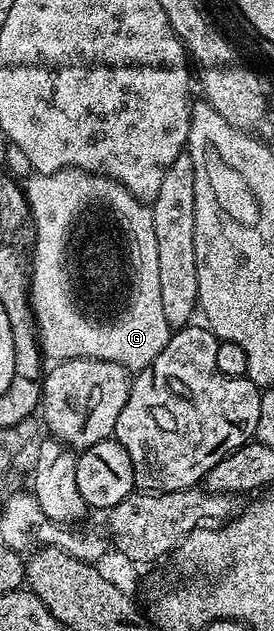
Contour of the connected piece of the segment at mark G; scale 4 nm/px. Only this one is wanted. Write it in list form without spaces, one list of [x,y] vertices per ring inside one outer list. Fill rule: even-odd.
[[[65,168],[62,172],[52,172],[51,174],[47,174],[46,176],[43,176],[40,174],[30,175],[28,177],[28,179],[26,179],[24,181],[23,191],[25,193],[25,201],[28,202],[28,204],[29,204],[29,212],[33,216],[33,229],[35,230],[35,242],[33,243],[33,259],[31,261],[31,271],[29,273],[29,301],[31,302],[31,306],[33,307],[33,316],[34,316],[34,318],[36,320],[36,324],[37,324],[37,339],[40,340],[40,349],[43,353],[44,359],[49,362],[74,360],[75,358],[91,358],[92,360],[106,360],[107,362],[115,362],[116,364],[122,364],[122,366],[124,368],[129,369],[130,373],[133,373],[133,374],[140,372],[142,368],[150,367],[150,365],[152,365],[153,359],[155,357],[157,357],[160,354],[160,352],[163,350],[163,346],[167,346],[167,342],[169,341],[169,337],[171,335],[171,329],[170,329],[169,323],[167,322],[167,318],[163,314],[163,305],[161,302],[162,292],[159,290],[159,242],[157,239],[155,239],[155,222],[153,221],[152,207],[146,206],[144,203],[142,203],[142,201],[135,199],[135,197],[133,197],[133,195],[129,191],[127,191],[127,189],[124,188],[124,186],[122,186],[122,184],[119,183],[118,180],[113,180],[109,176],[98,176],[96,172],[84,172],[83,170],[79,170],[78,168]],[[91,199],[93,199],[94,201],[104,201],[106,203],[110,203],[110,202],[114,203],[114,207],[118,208],[118,213],[122,214],[123,217],[125,217],[124,218],[125,227],[127,227],[127,230],[130,231],[130,235],[131,235],[130,243],[132,243],[132,246],[133,246],[134,272],[136,273],[137,280],[136,280],[136,292],[134,292],[134,297],[133,297],[132,311],[128,312],[128,315],[124,316],[124,319],[120,319],[119,322],[111,322],[109,324],[106,322],[102,322],[100,319],[94,318],[92,315],[89,315],[84,312],[80,312],[79,310],[74,309],[73,303],[70,303],[69,287],[67,287],[67,285],[66,285],[65,271],[62,271],[62,248],[64,248],[64,246],[65,246],[65,241],[67,241],[68,238],[72,237],[72,235],[73,235],[73,218],[75,216],[77,216],[78,209],[81,209],[82,205],[85,205],[85,203],[88,203],[89,200],[91,200]]]

